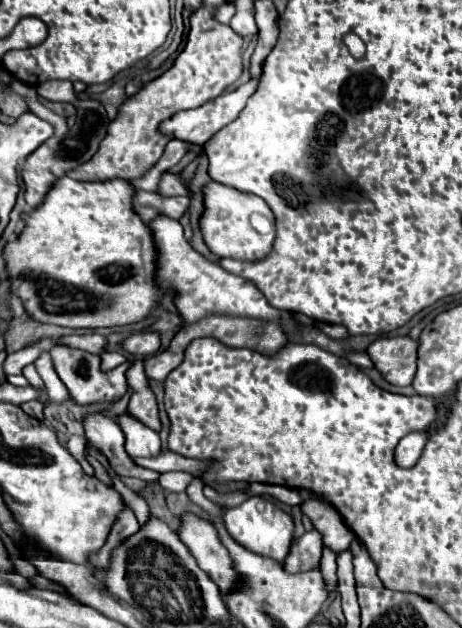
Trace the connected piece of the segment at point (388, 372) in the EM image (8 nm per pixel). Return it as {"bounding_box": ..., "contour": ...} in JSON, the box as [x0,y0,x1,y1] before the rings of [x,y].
{"bounding_box":[367,337,419,387],"contour":[[[379,337],[367,347],[375,369],[383,379],[397,387],[407,387],[415,377],[415,359],[417,359],[419,341],[411,337]]]}

